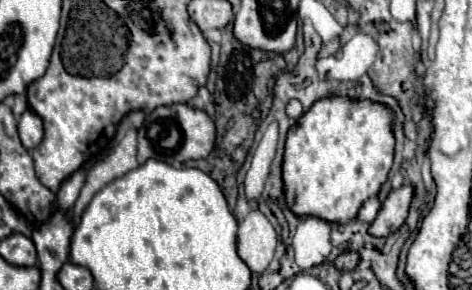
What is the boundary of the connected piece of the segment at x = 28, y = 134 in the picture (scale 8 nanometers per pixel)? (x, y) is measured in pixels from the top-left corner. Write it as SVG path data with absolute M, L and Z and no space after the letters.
M26 109L26 111L22 113L20 121L18 121L18 135L20 135L22 145L24 145L28 151L32 151L32 149L42 141L42 133L44 133L44 129L42 129L42 119L40 119L36 113L32 113L30 109Z

